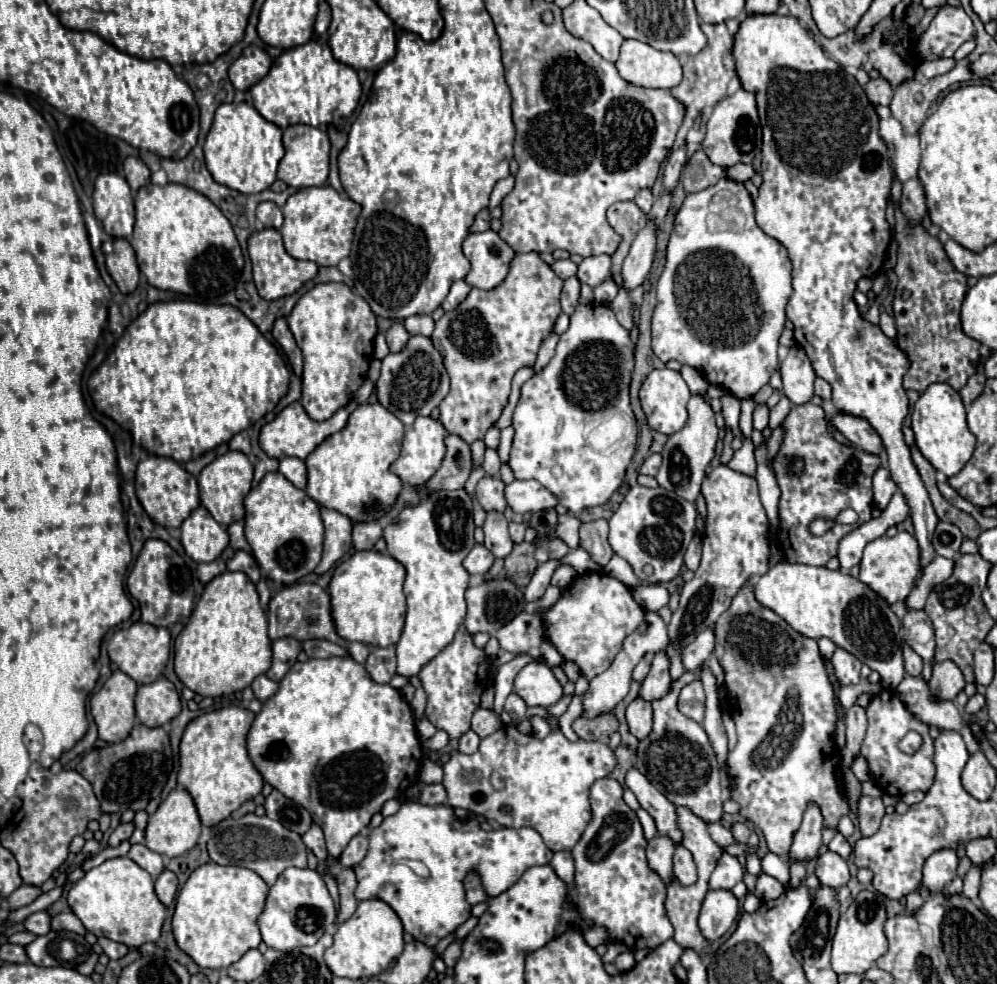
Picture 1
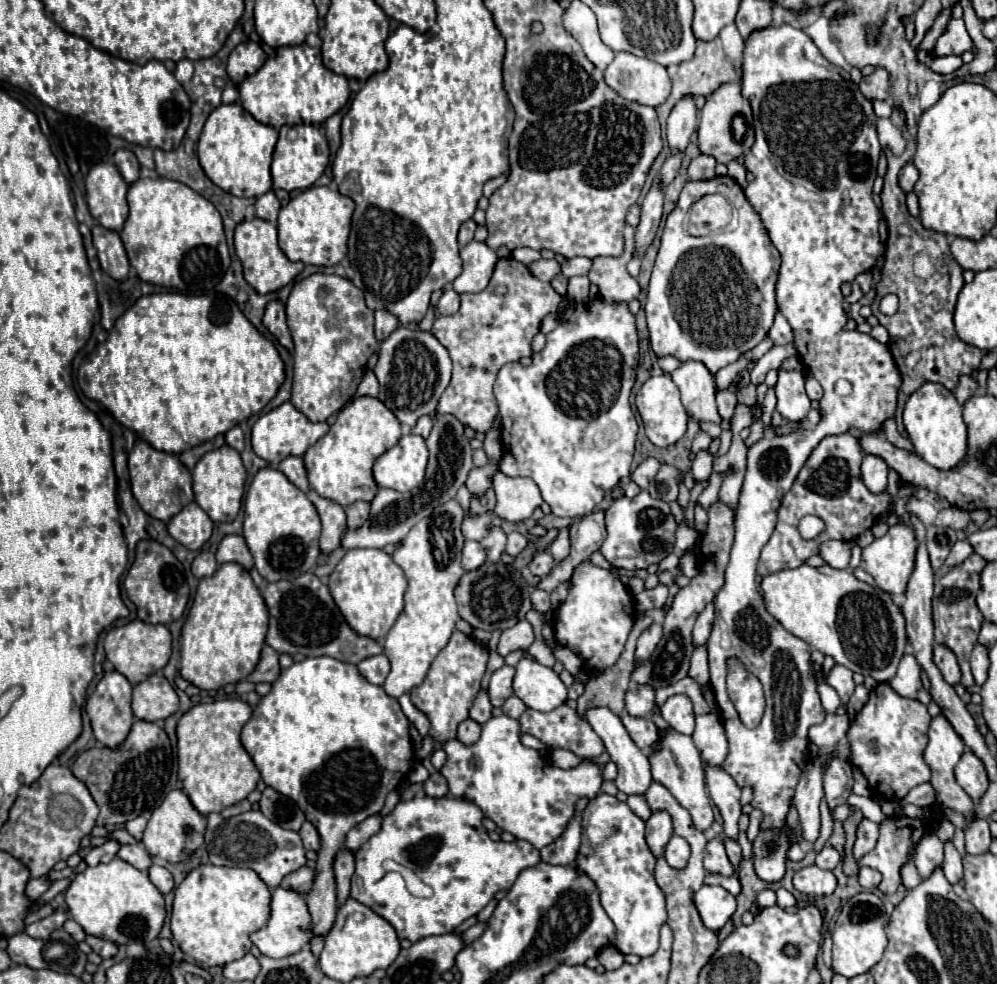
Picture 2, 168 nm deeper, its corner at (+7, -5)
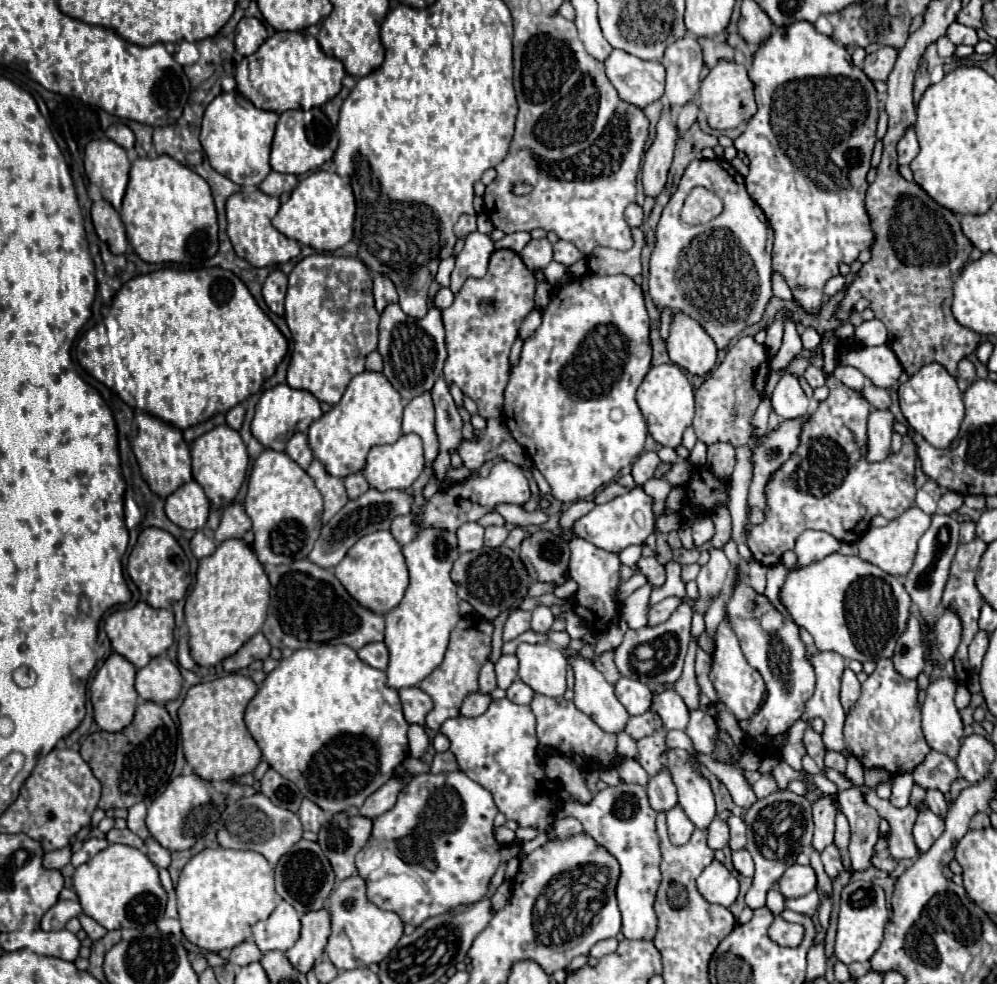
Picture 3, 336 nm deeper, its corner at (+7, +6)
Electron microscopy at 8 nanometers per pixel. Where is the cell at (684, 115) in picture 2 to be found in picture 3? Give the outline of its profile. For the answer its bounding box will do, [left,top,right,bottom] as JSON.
[661,34,703,106]

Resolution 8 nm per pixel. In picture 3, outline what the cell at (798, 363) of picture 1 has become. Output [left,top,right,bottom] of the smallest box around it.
[771,376,809,420]

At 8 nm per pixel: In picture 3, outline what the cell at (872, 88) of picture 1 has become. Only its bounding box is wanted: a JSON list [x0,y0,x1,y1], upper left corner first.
[863,46,897,80]

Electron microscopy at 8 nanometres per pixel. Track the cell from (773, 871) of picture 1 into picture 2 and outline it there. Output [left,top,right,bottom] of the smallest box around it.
[777,889,795,911]

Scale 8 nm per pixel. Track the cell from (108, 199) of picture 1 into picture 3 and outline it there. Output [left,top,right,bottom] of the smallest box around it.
[85,140,129,210]

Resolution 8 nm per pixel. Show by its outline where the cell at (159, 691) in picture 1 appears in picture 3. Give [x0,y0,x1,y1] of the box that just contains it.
[135,656,183,704]

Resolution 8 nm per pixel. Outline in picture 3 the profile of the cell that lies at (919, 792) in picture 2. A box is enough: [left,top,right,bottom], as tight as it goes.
[913,750,957,792]

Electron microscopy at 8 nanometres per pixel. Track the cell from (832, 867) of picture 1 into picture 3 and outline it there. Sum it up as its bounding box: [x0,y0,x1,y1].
[777,864,817,898]

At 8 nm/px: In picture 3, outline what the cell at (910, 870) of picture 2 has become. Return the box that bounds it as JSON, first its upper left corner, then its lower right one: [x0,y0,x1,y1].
[859,784,919,858]

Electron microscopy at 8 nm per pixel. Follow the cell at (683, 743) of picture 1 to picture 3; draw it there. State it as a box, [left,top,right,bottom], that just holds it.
[667,750,715,832]

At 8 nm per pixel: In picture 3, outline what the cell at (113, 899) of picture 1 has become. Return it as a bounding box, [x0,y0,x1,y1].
[73,844,167,930]

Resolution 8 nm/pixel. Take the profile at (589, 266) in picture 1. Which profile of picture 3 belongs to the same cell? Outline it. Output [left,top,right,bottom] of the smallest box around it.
[553,240,585,266]

